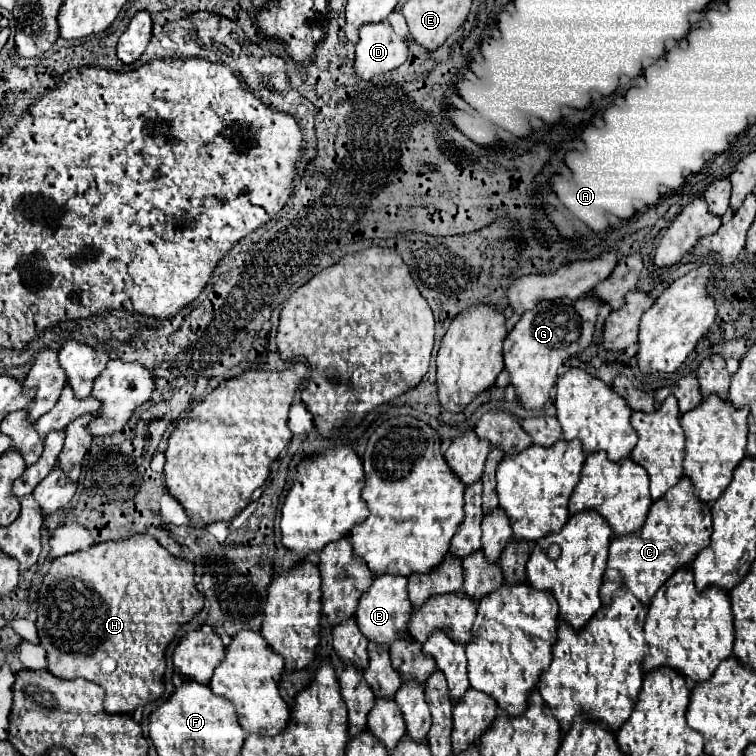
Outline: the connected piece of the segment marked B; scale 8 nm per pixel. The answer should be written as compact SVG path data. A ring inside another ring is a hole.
M374 575L370 589L358 601L358 611L356 611L358 627L368 639L388 647L398 637L398 633L408 629L412 605L408 599L406 585L408 585L408 579L404 575Z

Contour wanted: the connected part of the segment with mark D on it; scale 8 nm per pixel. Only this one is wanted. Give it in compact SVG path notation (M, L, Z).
M370 23L360 27L360 41L356 43L354 71L358 79L370 81L372 77L394 71L406 61L408 45L382 23Z

